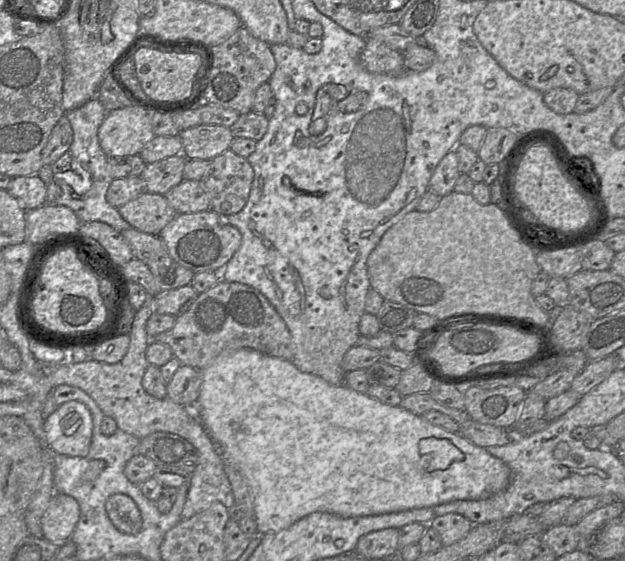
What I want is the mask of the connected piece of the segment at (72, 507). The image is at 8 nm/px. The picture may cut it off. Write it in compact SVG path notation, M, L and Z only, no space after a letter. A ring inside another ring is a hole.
M55 493L42 516L43 538L53 544L68 542L79 517L78 502L65 494Z

